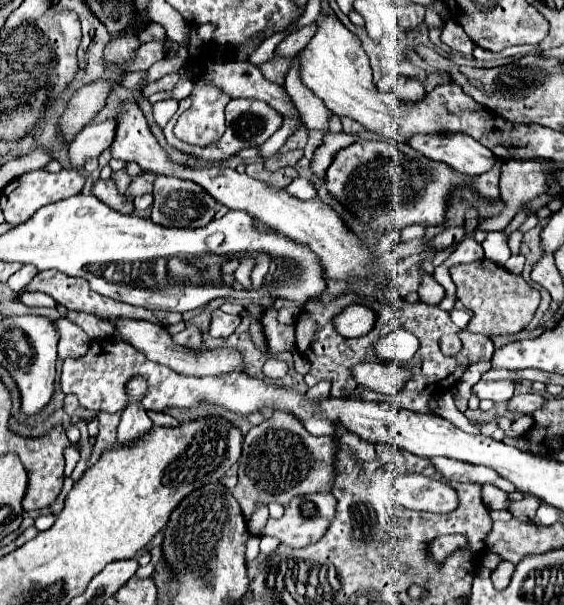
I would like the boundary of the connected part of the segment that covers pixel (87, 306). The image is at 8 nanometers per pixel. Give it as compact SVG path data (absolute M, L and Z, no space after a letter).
M44 270L44 272L38 272L34 276L34 280L28 284L26 290L32 290L32 292L44 292L48 296L52 296L58 304L66 306L68 310L82 310L82 312L92 312L96 316L102 316L102 318L108 318L108 320L118 320L118 318L132 318L132 320L146 320L146 322L152 322L152 324L162 324L162 326L170 326L170 324L178 324L182 320L180 314L174 314L174 312L156 312L156 310L144 310L140 306L128 306L128 304L122 304L122 302L116 302L112 298L104 298L96 292L90 290L88 282L84 282L84 278L72 278L72 276L66 276L58 270Z

